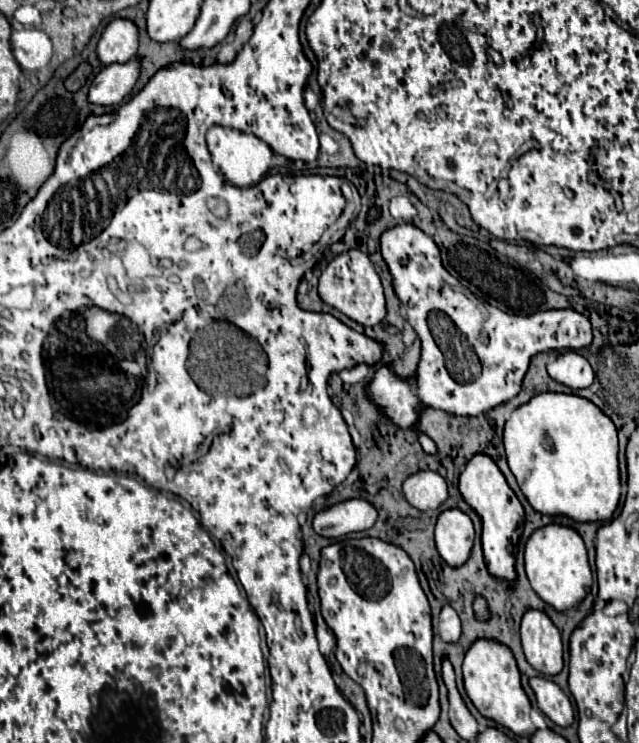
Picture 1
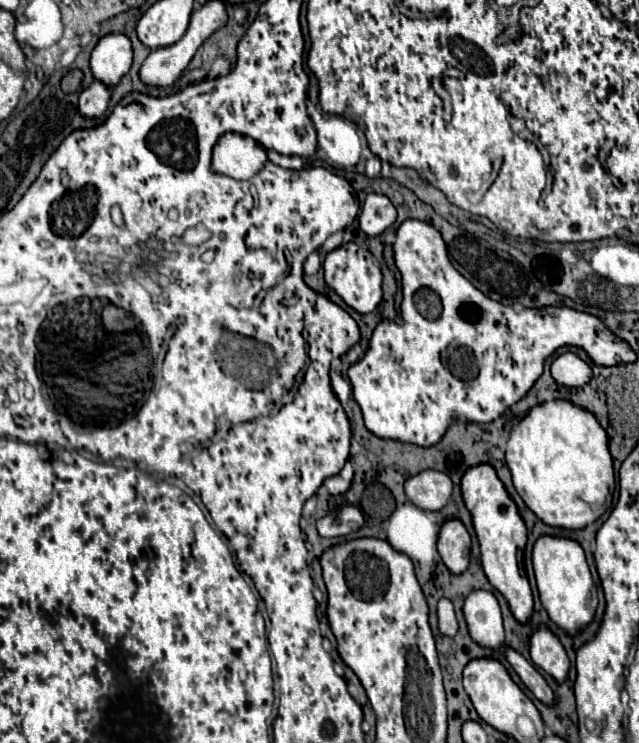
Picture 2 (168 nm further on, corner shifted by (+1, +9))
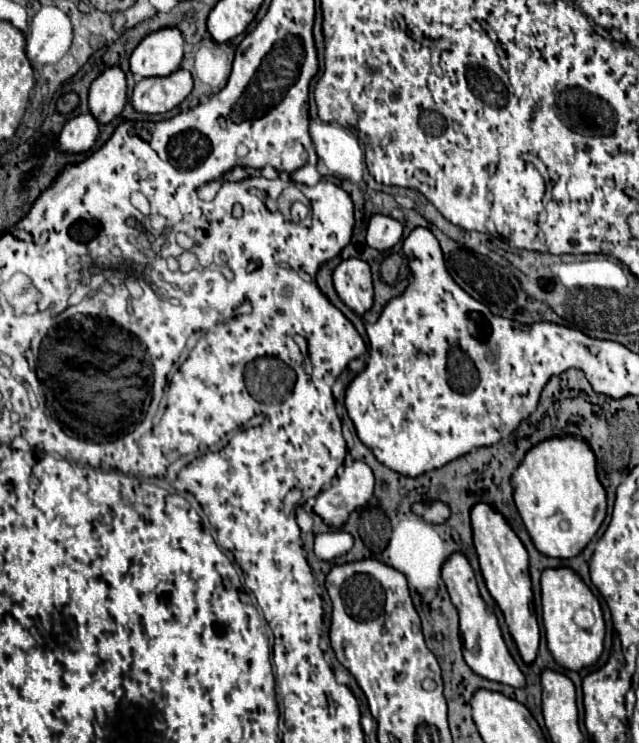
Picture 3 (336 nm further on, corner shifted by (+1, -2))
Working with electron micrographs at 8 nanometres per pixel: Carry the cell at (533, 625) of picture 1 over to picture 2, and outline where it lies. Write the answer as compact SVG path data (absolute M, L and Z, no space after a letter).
M540 624L530 636L530 658L538 668L542 668L546 674L556 678L558 682L566 680L570 660L558 636L544 624Z

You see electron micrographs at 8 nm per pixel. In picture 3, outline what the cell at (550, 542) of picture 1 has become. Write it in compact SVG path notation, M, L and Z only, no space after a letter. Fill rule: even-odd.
M568 567L562 569L546 569L542 573L542 623L546 631L546 643L556 659L558 665L562 665L568 671L582 671L584 667L594 665L602 651L604 651L604 615L600 609L598 599L592 595L592 591L584 585L584 581ZM578 609L590 609L596 617L594 625L590 629L582 629L574 623L574 613Z

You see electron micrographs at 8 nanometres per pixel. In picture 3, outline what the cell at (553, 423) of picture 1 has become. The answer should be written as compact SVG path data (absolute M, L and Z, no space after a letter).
M548 439L532 447L514 471L514 501L534 547L554 559L572 559L592 541L606 517L606 491L596 475L596 457L582 439Z

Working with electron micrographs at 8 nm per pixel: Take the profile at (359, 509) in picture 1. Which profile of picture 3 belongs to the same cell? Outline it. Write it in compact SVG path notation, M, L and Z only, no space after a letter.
M328 531L328 533L320 533L316 535L316 543L314 543L314 555L320 561L334 561L336 557L348 553L352 549L352 535L346 531Z

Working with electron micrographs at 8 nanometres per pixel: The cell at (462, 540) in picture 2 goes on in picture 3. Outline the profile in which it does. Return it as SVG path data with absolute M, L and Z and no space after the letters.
M454 553L442 567L442 579L446 583L446 589L452 597L454 607L458 609L460 615L460 633L462 633L462 645L464 645L464 661L468 663L468 667L490 681L498 681L510 687L524 687L524 675L518 669L518 665L514 663L512 655L508 653L508 647L502 639L502 631L498 627L498 619L496 615L488 613L484 599L480 597L476 579L474 579L474 571L470 567L470 563L466 561L466 557L462 553Z

